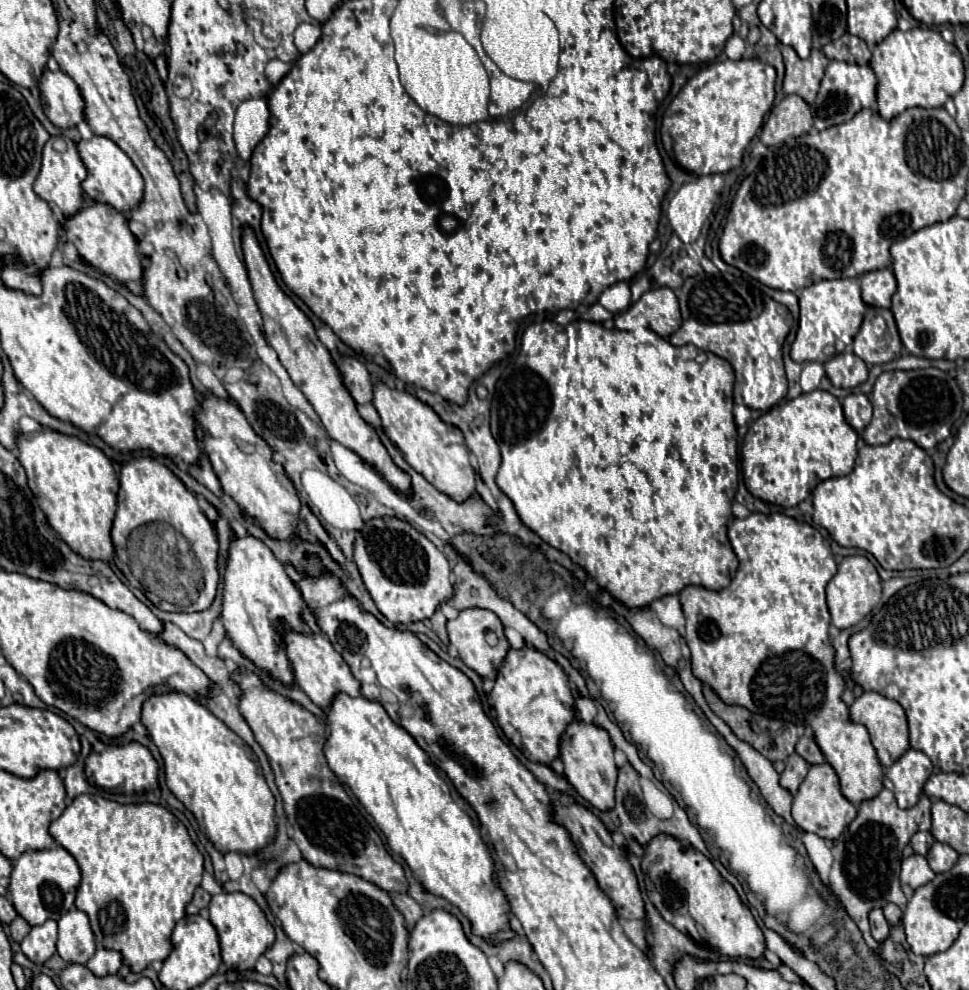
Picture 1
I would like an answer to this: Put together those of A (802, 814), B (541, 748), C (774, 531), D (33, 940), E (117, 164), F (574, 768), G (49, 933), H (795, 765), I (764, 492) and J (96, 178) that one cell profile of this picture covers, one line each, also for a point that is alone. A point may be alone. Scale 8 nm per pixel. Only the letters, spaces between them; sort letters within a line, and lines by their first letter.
A
B
C
D G
E J
F
H
I

